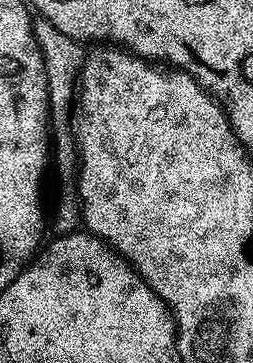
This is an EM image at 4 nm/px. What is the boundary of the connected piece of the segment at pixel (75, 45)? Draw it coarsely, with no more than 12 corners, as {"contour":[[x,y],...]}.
{"contour":[[33,20],[44,60],[50,161],[60,176],[57,234],[82,225],[74,90],[86,56],[54,23]]}

